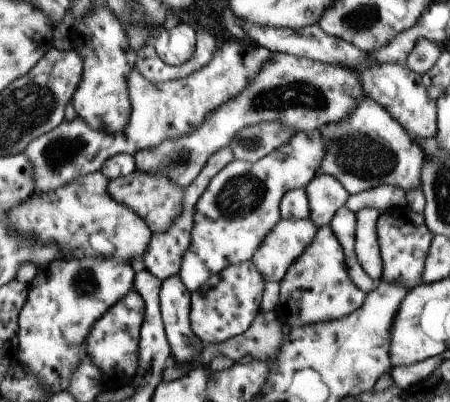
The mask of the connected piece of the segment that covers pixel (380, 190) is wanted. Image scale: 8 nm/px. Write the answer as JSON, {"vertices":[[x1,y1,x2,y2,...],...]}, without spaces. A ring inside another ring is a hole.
{"vertices":[[381,185,360,193,349,195,344,202,344,207,352,213,370,207,380,212,389,210,391,207,406,206,404,199,405,191,392,185]]}

